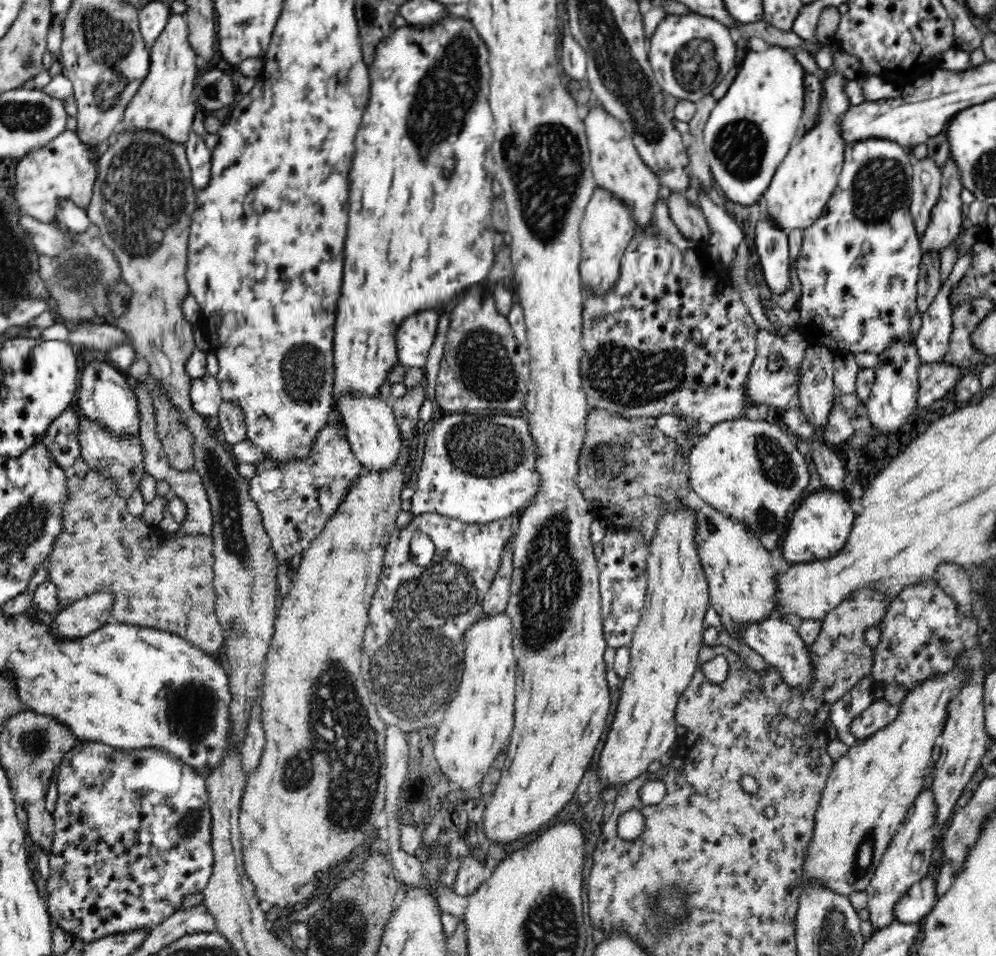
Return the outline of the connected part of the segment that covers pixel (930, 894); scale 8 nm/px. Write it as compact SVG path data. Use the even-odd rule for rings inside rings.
M932 873L910 887L910 890L902 896L896 904L894 921L913 923L922 921L922 918L932 912L936 900L939 899L936 891L936 878Z

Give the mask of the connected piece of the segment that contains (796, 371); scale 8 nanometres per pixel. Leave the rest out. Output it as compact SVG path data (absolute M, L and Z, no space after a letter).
M794 328L784 334L776 334L760 329L756 332L756 356L750 368L748 405L750 408L760 404L775 409L799 408L800 378L802 378L802 362L809 348L805 338Z

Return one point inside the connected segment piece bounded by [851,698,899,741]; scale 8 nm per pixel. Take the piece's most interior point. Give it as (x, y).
(879, 713)

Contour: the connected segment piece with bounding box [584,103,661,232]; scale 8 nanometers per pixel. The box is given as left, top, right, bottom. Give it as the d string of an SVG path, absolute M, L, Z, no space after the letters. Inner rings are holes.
M600 103L590 110L585 122L585 134L590 152L590 169L597 188L608 191L629 210L634 219L635 230L648 232L654 222L654 212L660 194L659 177L646 165L638 153L633 139L627 135L622 124L612 117Z

